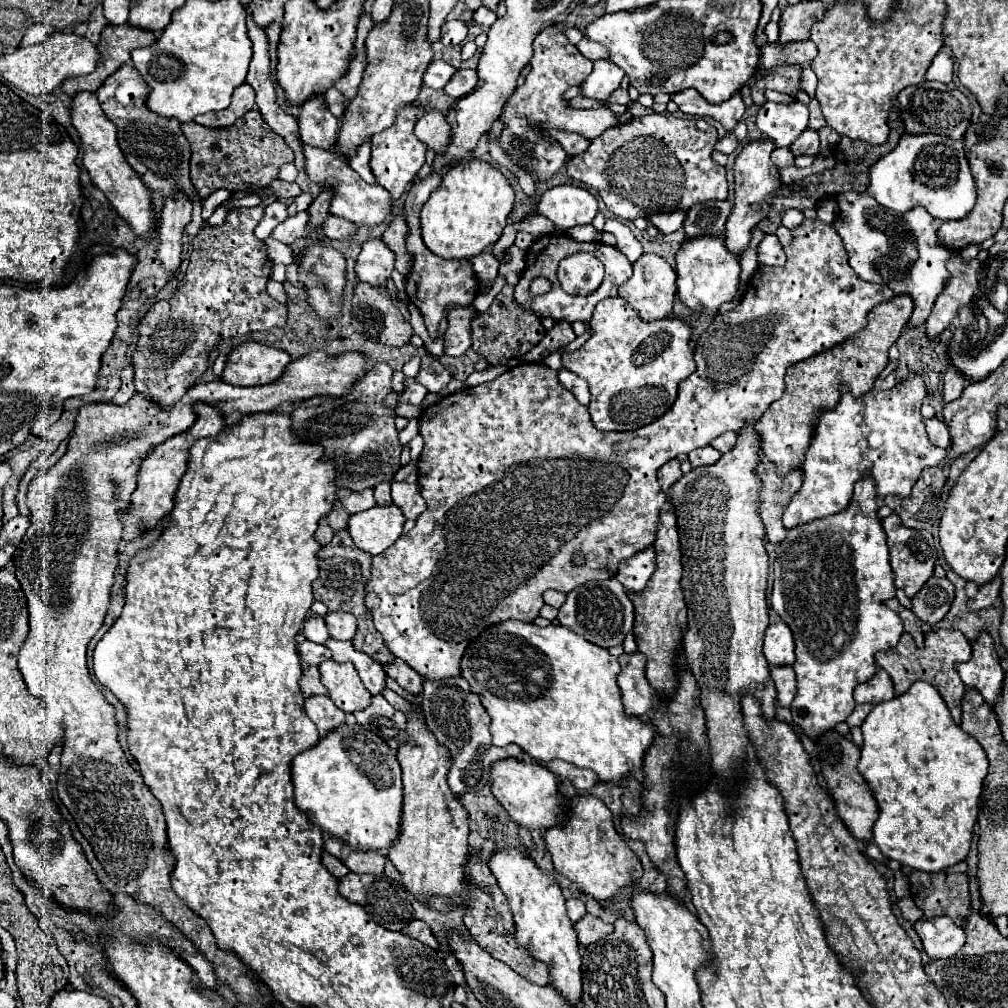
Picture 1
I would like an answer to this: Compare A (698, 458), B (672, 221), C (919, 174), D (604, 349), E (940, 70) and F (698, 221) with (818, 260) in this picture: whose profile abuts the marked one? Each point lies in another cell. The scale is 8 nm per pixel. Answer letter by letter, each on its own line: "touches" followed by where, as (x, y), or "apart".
A: touches (698, 447)
B: apart
C: apart
D: touches (656, 419)
E: apart
F: apart

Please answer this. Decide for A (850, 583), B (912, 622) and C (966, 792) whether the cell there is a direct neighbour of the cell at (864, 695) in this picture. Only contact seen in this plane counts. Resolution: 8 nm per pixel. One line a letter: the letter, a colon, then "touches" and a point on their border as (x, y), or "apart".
A: touches (862, 683)
B: apart
C: touches (886, 701)

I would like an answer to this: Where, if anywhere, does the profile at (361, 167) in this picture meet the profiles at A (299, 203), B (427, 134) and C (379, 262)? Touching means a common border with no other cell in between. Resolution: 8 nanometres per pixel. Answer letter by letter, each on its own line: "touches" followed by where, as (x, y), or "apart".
A: apart
B: apart
C: apart

